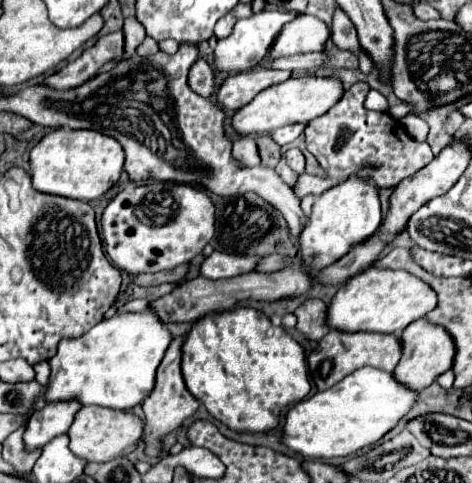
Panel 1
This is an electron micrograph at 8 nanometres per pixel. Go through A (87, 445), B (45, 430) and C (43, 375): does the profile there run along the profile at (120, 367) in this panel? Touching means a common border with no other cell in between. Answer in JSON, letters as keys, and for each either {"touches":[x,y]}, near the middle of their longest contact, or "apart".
{"A":{"touches":[106,407]},"B":{"touches":[66,399]},"C":{"touches":[50,372]}}

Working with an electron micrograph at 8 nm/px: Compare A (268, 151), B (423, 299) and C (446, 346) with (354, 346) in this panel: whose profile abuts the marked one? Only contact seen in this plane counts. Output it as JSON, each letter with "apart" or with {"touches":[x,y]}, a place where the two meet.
{"A":"apart","B":{"touches":[364,332]},"C":{"touches":[401,352]}}

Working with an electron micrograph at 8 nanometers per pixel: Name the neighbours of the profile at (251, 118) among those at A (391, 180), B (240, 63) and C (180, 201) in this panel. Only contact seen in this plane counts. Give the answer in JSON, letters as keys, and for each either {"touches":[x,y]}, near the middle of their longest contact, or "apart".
{"A":{"touches":[327,111]},"B":"apart","C":"apart"}

